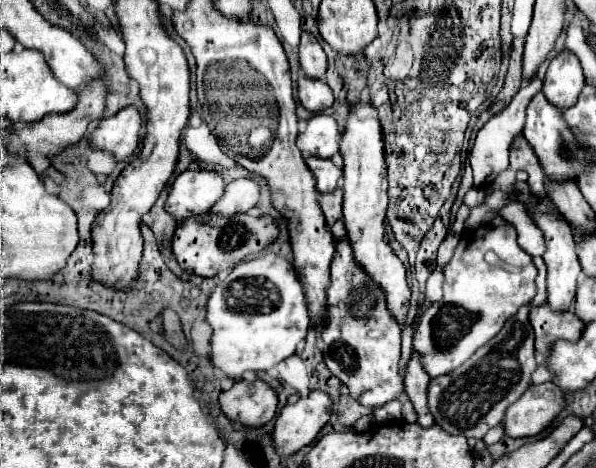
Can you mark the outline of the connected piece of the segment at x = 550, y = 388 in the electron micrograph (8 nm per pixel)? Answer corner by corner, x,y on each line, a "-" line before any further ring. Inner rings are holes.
554,382
532,384
518,402
514,402
506,416
506,436
510,438
530,438
548,428
560,410
566,406
566,398
560,386

